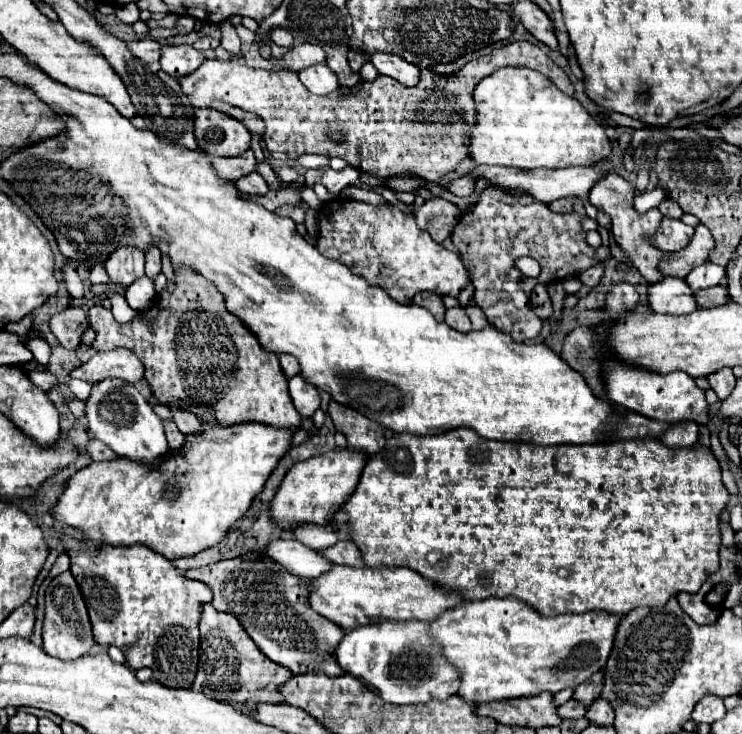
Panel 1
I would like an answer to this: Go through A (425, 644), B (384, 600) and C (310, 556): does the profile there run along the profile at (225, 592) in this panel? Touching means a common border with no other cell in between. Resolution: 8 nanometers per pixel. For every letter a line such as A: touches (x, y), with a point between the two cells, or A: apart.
A: touches (335, 656)
B: touches (320, 613)
C: touches (284, 568)

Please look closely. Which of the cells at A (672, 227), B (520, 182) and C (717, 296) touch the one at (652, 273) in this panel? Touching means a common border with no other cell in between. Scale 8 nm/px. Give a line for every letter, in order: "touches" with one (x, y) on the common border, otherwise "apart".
A: touches (655, 244)
B: touches (597, 182)
C: apart

